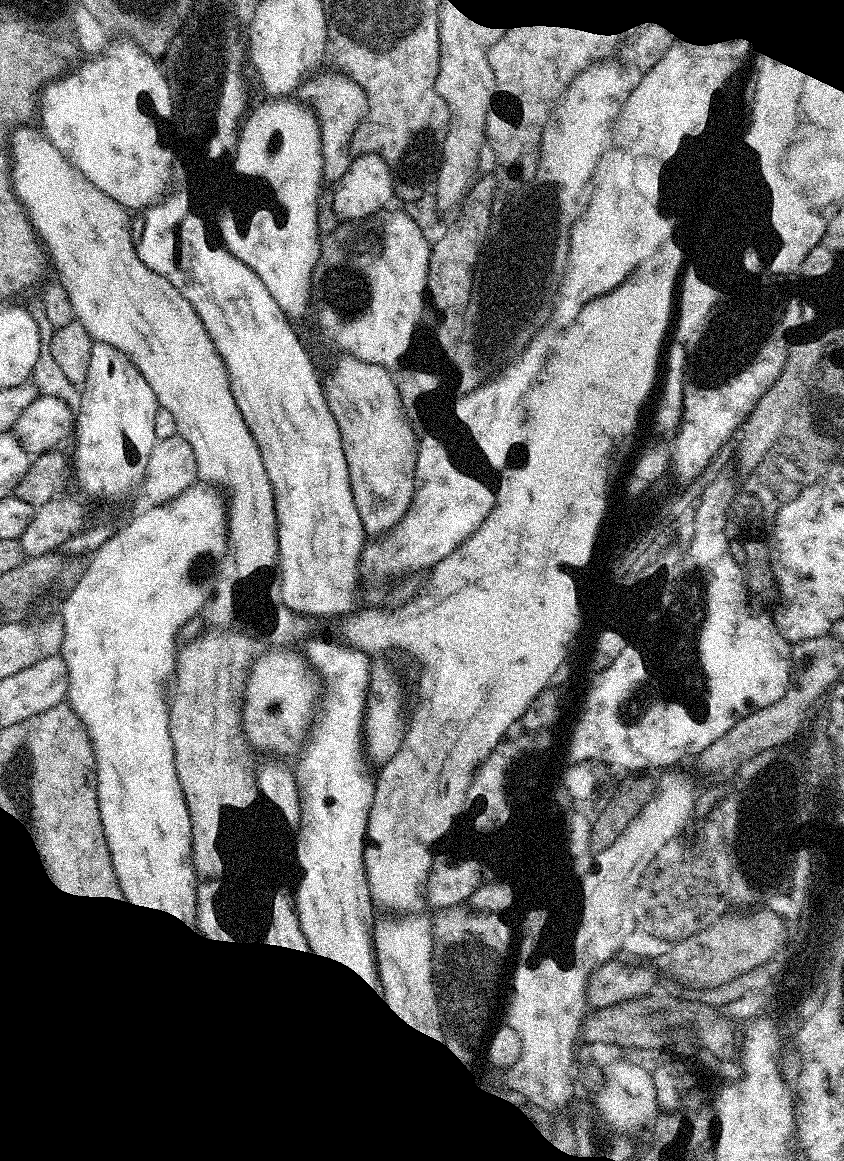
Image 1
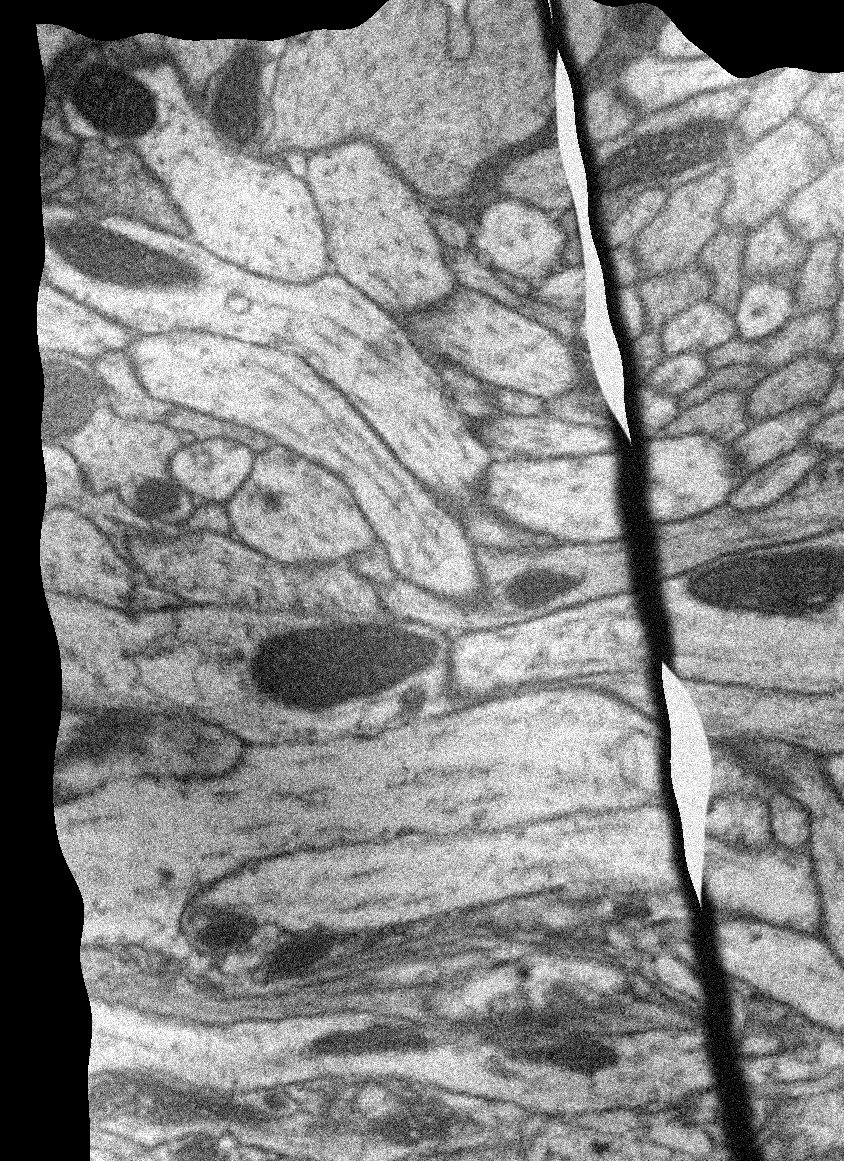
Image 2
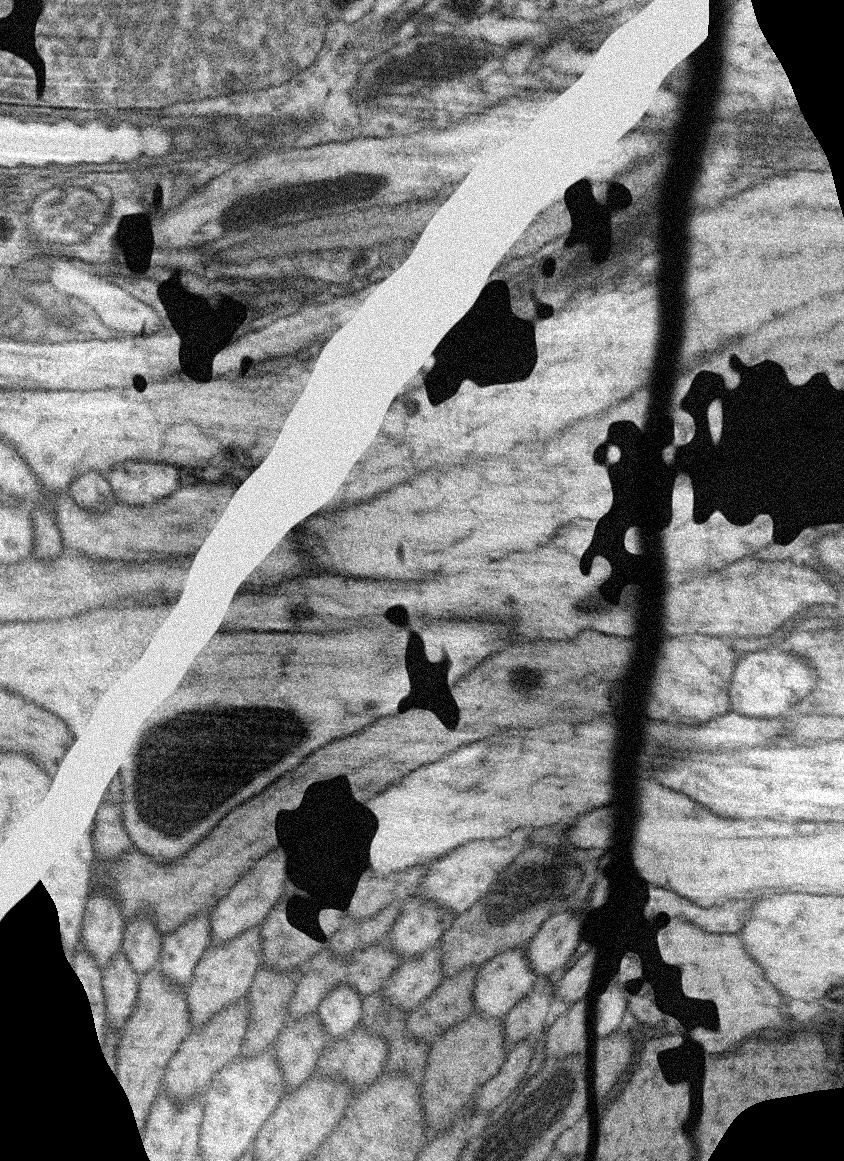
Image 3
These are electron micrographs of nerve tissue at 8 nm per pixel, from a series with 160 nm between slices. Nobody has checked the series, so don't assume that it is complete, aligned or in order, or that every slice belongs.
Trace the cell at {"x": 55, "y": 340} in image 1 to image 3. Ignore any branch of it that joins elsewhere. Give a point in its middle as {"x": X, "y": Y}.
{"x": 627, "y": 972}

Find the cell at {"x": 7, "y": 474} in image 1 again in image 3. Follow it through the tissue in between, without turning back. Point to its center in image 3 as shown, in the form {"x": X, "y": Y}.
{"x": 504, "y": 982}

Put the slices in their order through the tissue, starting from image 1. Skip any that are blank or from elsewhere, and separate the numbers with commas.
1, 2, 3

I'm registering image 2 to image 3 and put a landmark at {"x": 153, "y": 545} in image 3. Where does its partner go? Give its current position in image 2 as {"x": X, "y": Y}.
{"x": 747, "y": 737}

